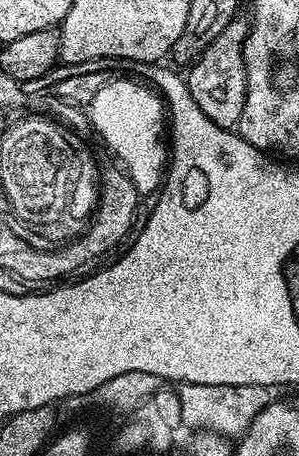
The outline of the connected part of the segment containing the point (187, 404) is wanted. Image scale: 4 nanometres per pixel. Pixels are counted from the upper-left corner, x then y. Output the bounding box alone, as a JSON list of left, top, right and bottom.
[176,383,272,438]

